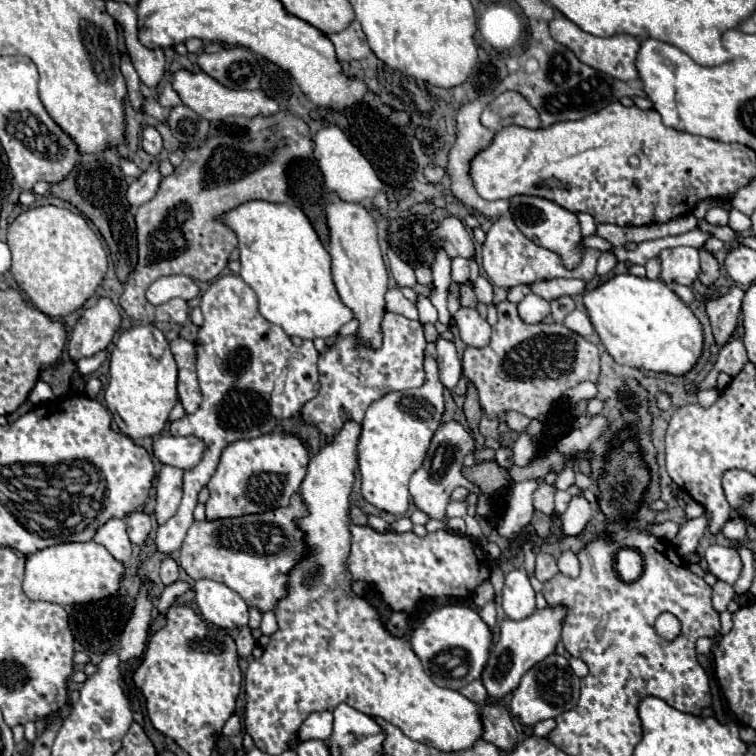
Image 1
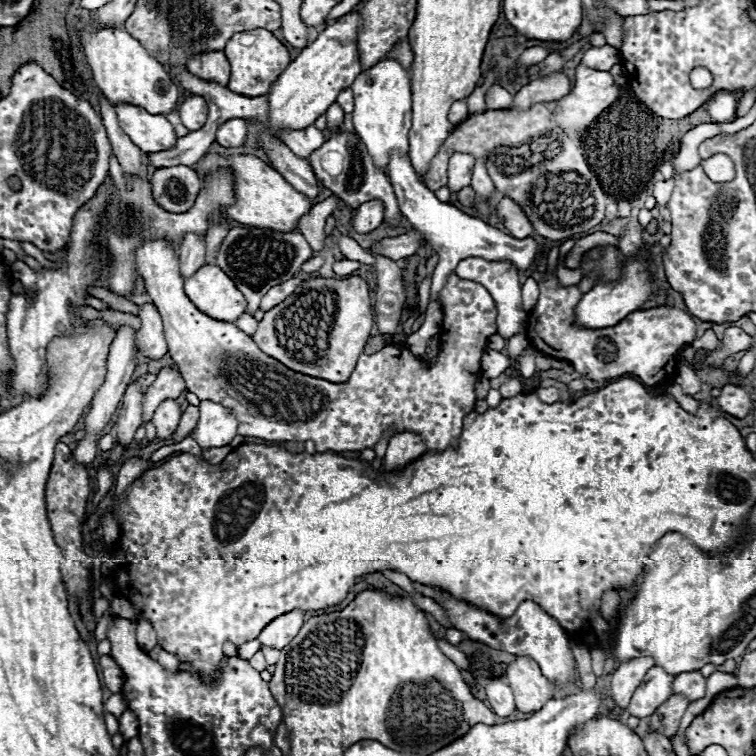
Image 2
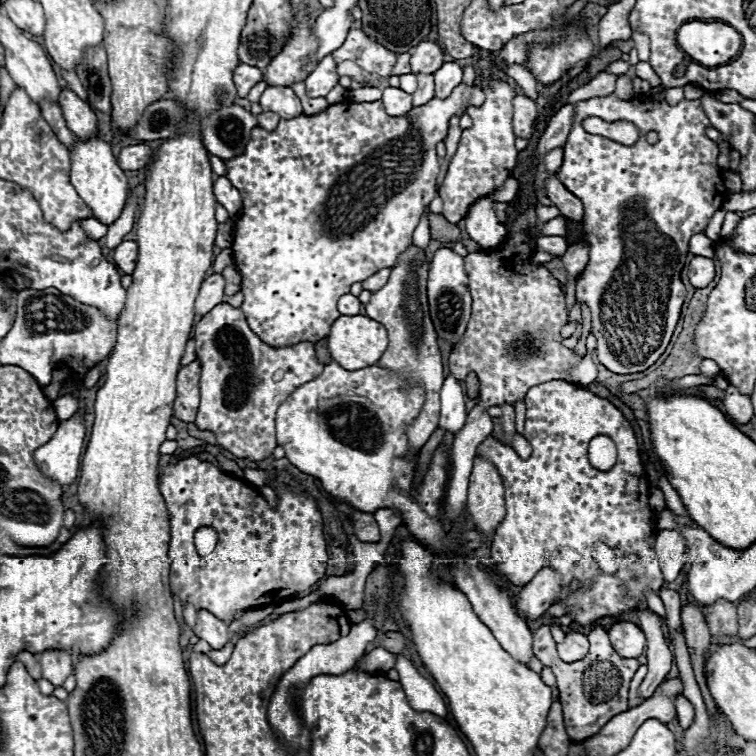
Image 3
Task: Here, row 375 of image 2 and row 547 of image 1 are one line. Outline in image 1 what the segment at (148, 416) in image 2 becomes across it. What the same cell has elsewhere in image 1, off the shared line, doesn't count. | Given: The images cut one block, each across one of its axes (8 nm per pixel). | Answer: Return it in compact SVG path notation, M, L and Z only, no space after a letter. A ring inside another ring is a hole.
M220 276L210 288L200 296L200 308L204 312L204 324L198 330L198 340L195 342L198 352L198 382L202 390L202 402L194 414L188 414L180 420L170 422L170 434L172 436L194 436L204 442L206 450L202 460L184 472L184 496L180 502L180 508L176 514L158 526L156 532L156 546L164 554L172 554L182 546L182 540L186 536L186 530L194 522L194 508L198 504L198 492L208 484L210 476L214 474L218 466L220 452L236 440L242 438L256 438L262 434L268 434L278 428L280 420L296 416L302 412L304 404L312 400L318 394L320 380L318 380L318 350L314 348L312 340L304 340L302 346L294 346L290 338L274 324L270 324L266 318L258 312L258 300L254 296L254 290L238 276Z

